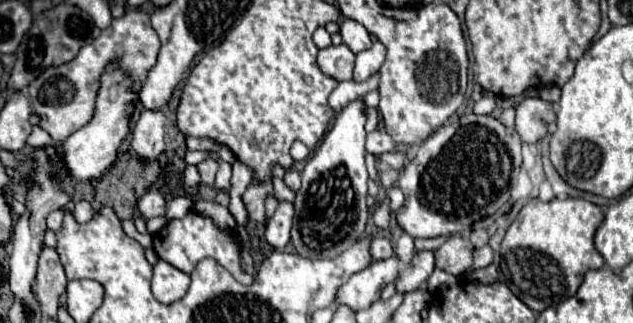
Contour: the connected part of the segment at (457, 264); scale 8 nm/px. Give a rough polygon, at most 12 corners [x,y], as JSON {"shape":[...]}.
{"shape":[[450,236],[436,252],[436,268],[462,276],[474,246]]}

